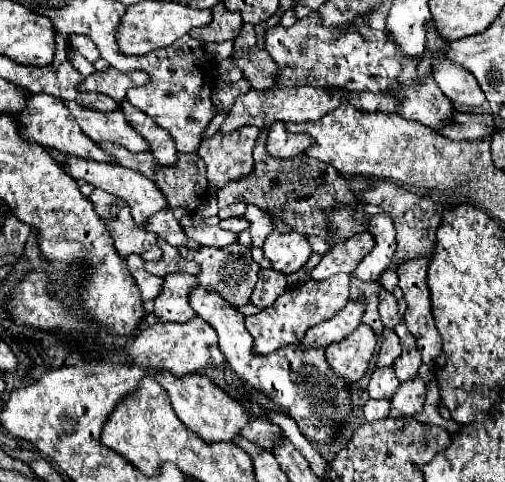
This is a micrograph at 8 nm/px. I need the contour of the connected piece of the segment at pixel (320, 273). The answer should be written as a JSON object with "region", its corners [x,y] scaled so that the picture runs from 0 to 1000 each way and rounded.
{"region":[[[719,481],[719,485],[703,485],[679,506],[659,510],[648,527],[640,527],[640,539],[616,560],[616,577],[644,581],[671,564],[695,568],[703,548],[711,548],[711,539],[719,539],[735,523],[739,506],[743,506],[739,490],[731,481]]]}

